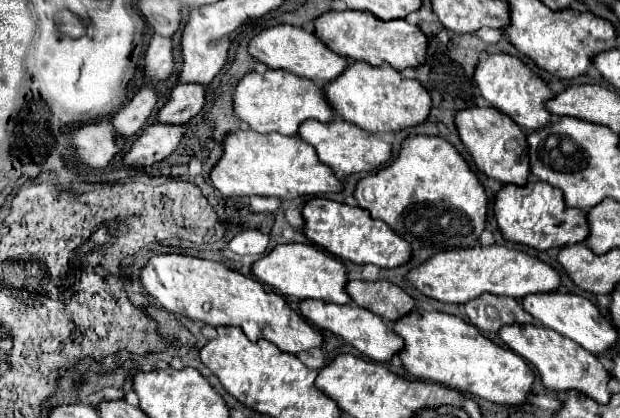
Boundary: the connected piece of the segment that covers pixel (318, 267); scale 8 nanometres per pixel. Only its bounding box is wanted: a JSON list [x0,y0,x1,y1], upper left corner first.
[251,243,349,305]

